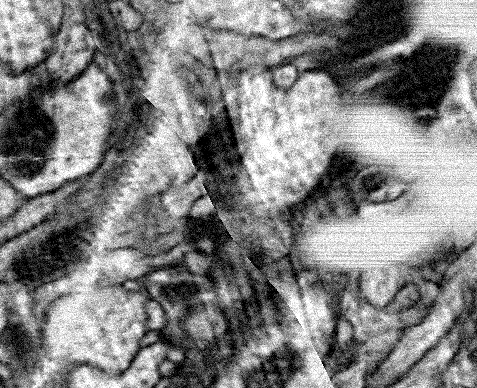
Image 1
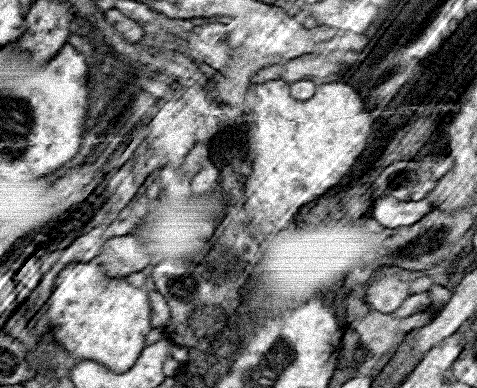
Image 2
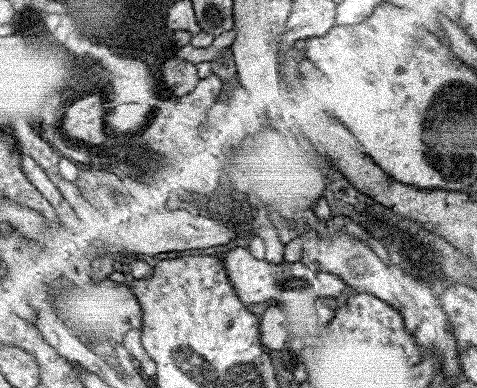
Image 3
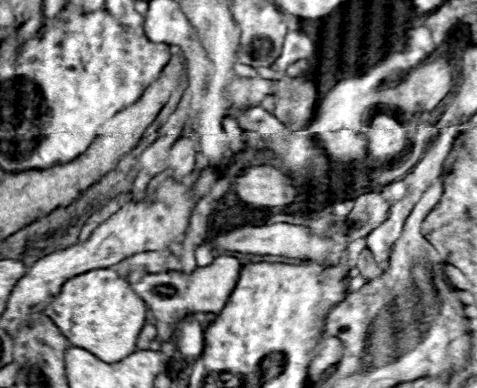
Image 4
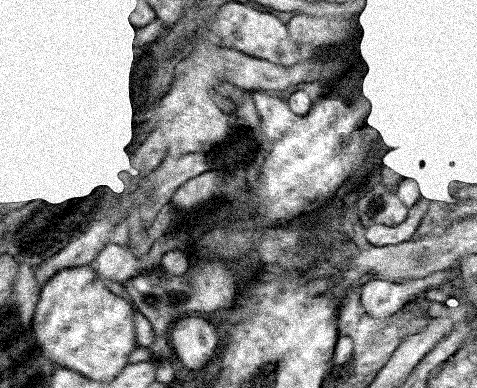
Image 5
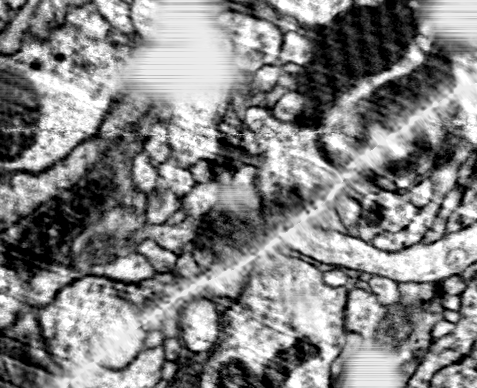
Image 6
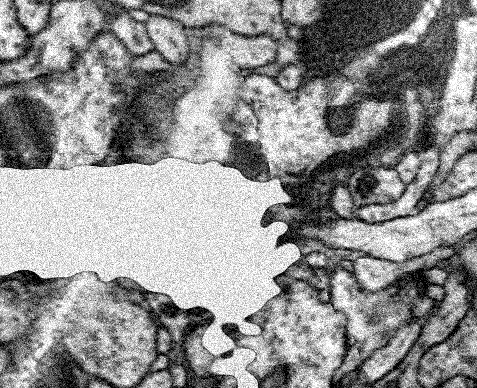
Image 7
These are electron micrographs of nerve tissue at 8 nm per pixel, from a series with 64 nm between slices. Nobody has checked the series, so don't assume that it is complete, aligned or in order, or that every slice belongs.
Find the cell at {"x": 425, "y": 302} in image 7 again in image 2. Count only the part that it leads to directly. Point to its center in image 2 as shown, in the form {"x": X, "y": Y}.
{"x": 410, "y": 324}

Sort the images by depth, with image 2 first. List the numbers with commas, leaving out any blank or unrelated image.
2, 1, 5, 7, 6, 3, 4

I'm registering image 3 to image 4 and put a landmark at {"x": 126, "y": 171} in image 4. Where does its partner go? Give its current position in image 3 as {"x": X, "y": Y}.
{"x": 335, "y": 191}

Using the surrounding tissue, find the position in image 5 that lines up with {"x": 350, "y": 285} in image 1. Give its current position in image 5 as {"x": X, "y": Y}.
{"x": 351, "y": 301}

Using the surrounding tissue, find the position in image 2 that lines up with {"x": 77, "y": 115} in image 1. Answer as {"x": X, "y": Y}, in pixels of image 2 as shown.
{"x": 55, "y": 97}

